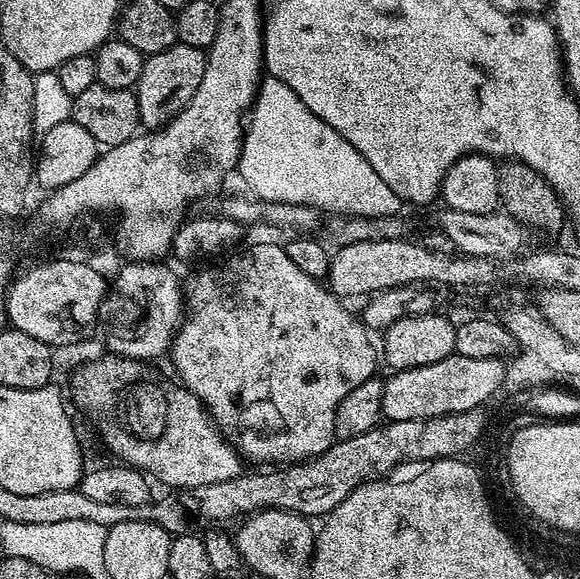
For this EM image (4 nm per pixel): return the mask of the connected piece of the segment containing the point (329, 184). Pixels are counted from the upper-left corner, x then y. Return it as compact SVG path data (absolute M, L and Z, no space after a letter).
M266 77L257 88L257 96L247 118L247 129L241 143L241 158L237 161L236 173L241 174L245 186L252 197L267 202L286 202L293 205L309 205L318 211L334 210L337 216L354 216L356 218L382 218L397 216L402 213L403 203L383 179L379 172L367 164L367 160L335 128L323 124L315 112L307 114L281 114L281 106L297 106L297 102L281 102L281 94L285 98L293 98L295 91L283 84L283 80Z

